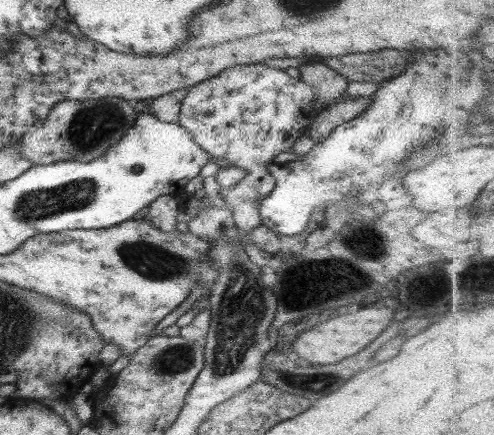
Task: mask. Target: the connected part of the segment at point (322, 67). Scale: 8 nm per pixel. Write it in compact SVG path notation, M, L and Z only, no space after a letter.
M321 61L303 62L297 67L299 80L305 82L319 108L331 105L335 98L345 92L348 81Z

